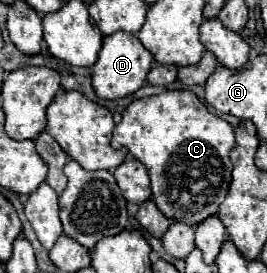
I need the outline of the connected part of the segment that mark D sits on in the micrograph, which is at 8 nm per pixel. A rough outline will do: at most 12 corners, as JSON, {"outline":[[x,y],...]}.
{"outline":[[127,32],[103,38],[91,68],[99,98],[137,92],[153,56]]}

